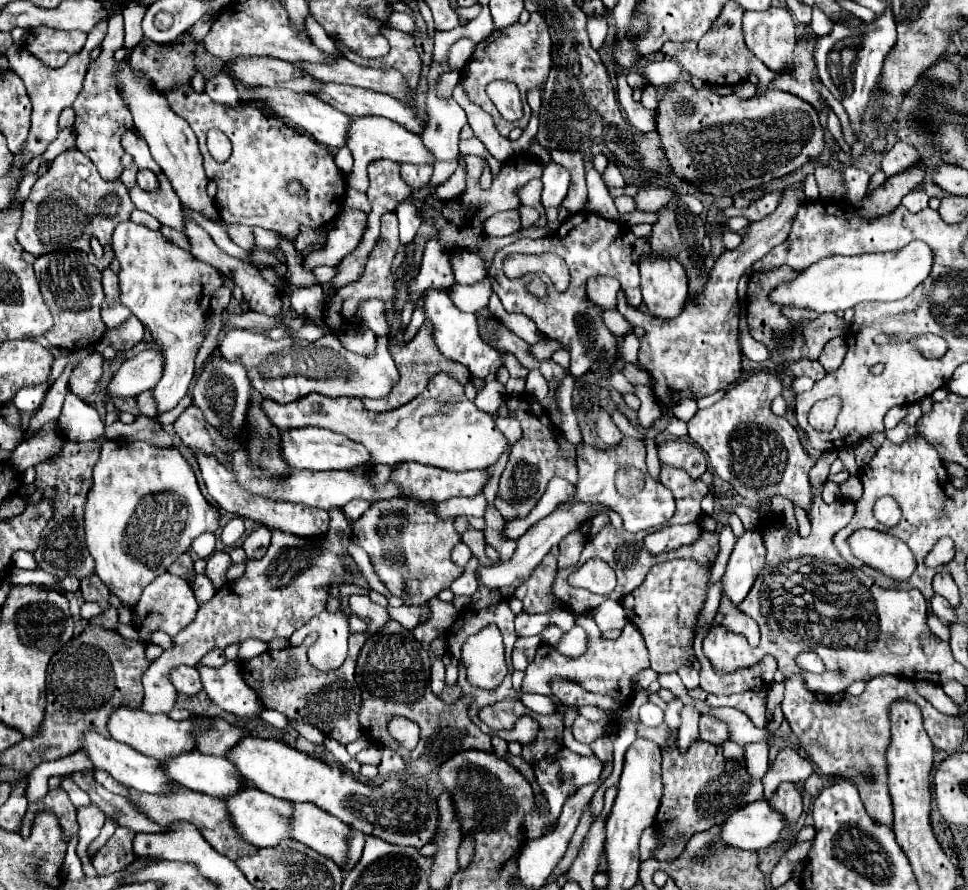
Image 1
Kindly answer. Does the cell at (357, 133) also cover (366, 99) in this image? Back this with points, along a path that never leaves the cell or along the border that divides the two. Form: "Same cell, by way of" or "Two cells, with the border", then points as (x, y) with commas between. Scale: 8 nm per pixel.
Two cells, with the border (351, 117), (383, 116), (416, 134), (420, 134)

